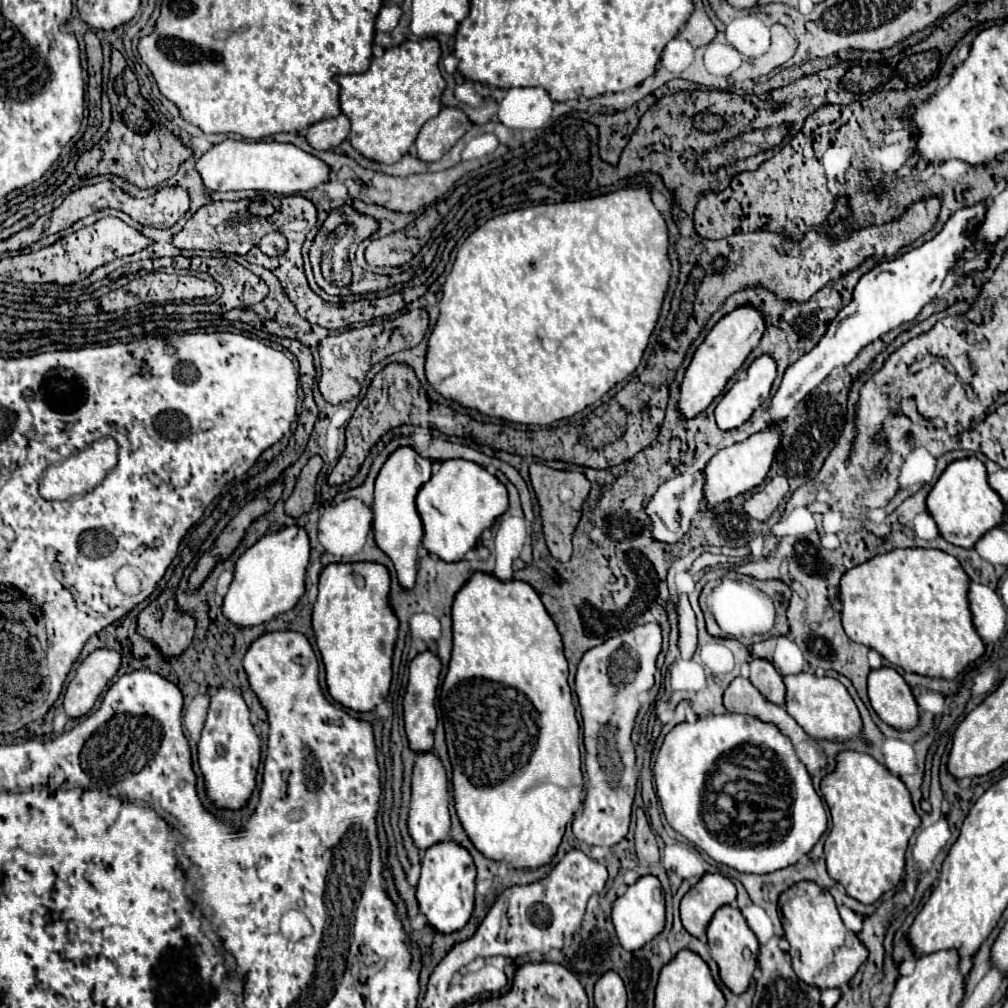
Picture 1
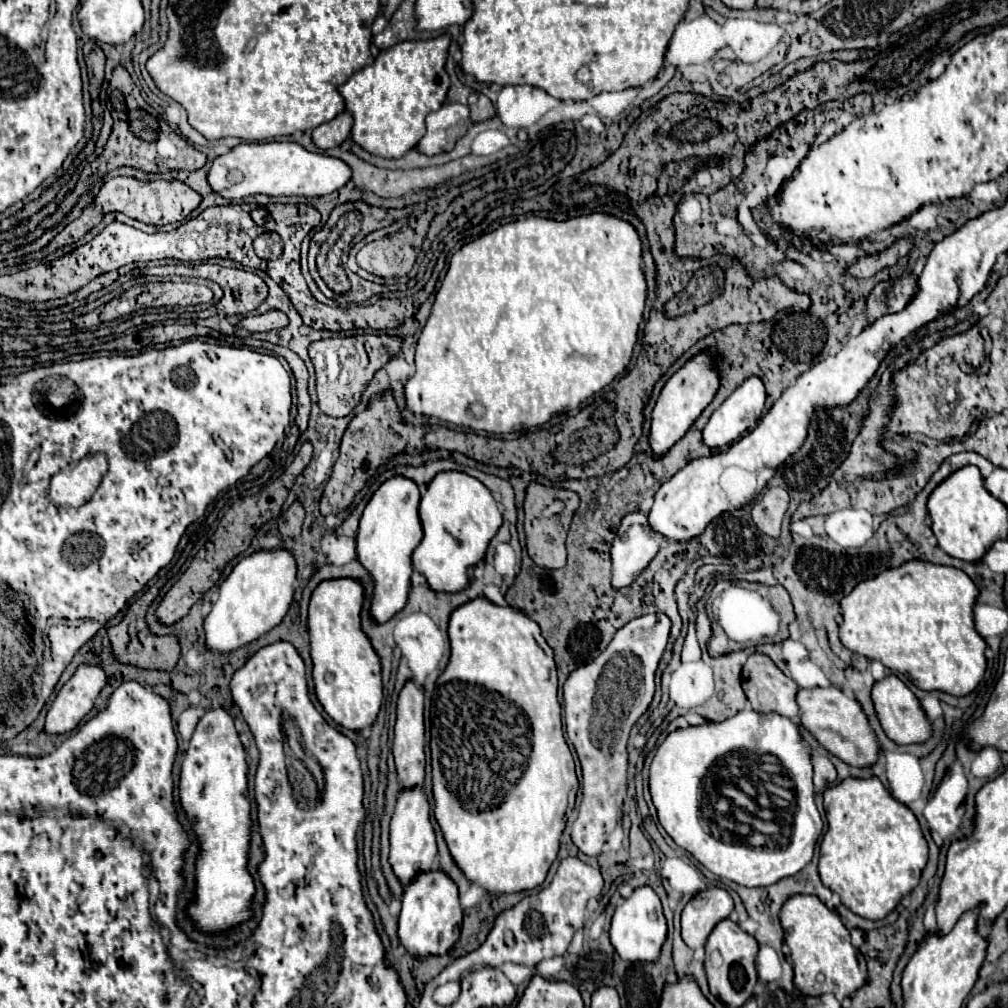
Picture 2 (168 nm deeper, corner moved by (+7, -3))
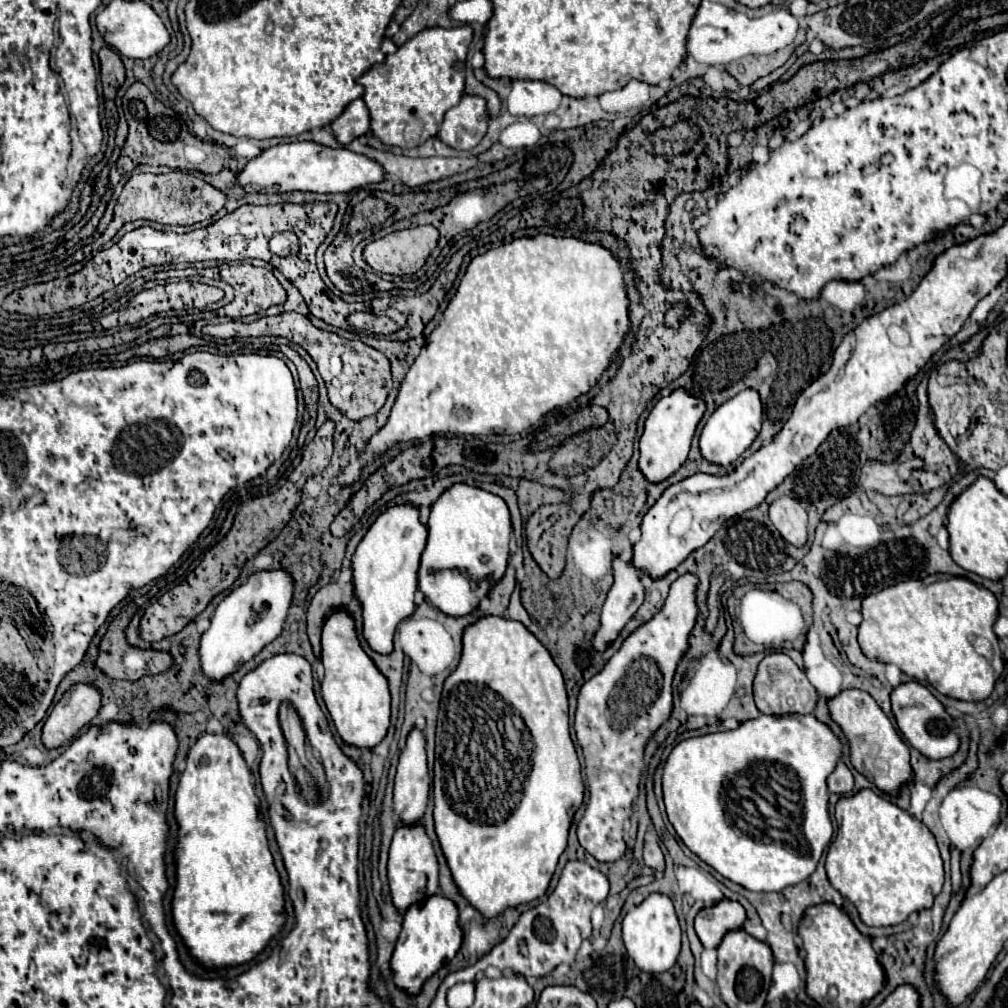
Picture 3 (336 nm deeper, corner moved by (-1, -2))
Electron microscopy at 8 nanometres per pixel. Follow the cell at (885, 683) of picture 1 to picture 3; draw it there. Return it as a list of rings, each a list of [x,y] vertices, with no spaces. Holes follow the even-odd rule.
[[[907,682],[891,692],[893,716],[909,746],[917,748],[923,756],[931,760],[943,760],[959,750],[959,734],[955,720],[945,712],[943,704],[919,682]]]

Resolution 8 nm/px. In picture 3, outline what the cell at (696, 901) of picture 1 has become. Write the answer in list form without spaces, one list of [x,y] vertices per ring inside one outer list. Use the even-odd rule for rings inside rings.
[[[721,900],[719,904],[705,908],[695,918],[695,932],[701,944],[709,948],[717,948],[723,936],[731,930],[743,928],[745,922],[745,908],[739,902]]]

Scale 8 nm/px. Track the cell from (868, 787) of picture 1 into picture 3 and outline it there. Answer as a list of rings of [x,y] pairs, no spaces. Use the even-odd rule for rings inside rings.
[[[861,790],[855,796],[843,796],[835,808],[837,836],[829,846],[825,868],[831,886],[847,900],[855,904],[861,920],[867,926],[893,926],[909,918],[911,912],[919,912],[933,906],[935,896],[943,888],[943,860],[939,856],[933,834],[923,822],[909,816],[893,802],[877,796],[873,790]]]

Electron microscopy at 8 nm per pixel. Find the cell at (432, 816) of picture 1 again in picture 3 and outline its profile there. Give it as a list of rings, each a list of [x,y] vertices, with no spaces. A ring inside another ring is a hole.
[[[409,826],[409,828],[397,828],[393,836],[393,844],[389,850],[389,862],[387,862],[387,878],[391,888],[393,906],[399,914],[405,914],[405,910],[417,902],[423,902],[425,898],[431,898],[439,892],[439,880],[437,880],[439,864],[435,858],[435,850],[431,846],[429,836],[425,834],[425,828]]]

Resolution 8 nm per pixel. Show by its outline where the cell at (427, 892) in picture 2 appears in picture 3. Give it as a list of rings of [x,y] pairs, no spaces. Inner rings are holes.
[[[435,894],[421,904],[411,906],[403,916],[403,930],[395,942],[395,950],[389,962],[393,984],[409,996],[417,996],[425,984],[441,966],[445,966],[451,958],[455,958],[463,932],[457,922],[457,906],[447,900],[443,894]]]

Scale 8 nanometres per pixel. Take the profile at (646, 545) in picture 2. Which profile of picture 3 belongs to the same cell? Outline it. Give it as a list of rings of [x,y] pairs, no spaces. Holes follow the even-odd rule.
[[[615,558],[613,574],[615,584],[607,594],[601,608],[599,628],[591,640],[595,652],[607,650],[643,604],[643,572],[633,568],[629,562],[623,564],[621,558]]]

